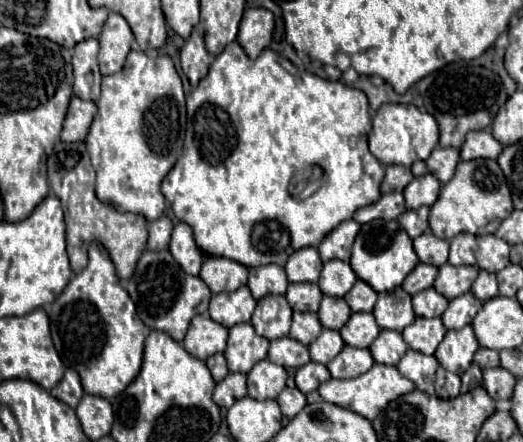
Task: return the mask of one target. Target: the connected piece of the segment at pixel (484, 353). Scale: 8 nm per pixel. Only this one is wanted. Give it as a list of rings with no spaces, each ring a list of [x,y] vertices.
[[[478,348],[478,350],[476,350],[476,356],[474,356],[474,362],[476,362],[480,368],[500,366],[500,356],[498,356],[496,350],[490,350],[490,348]]]

